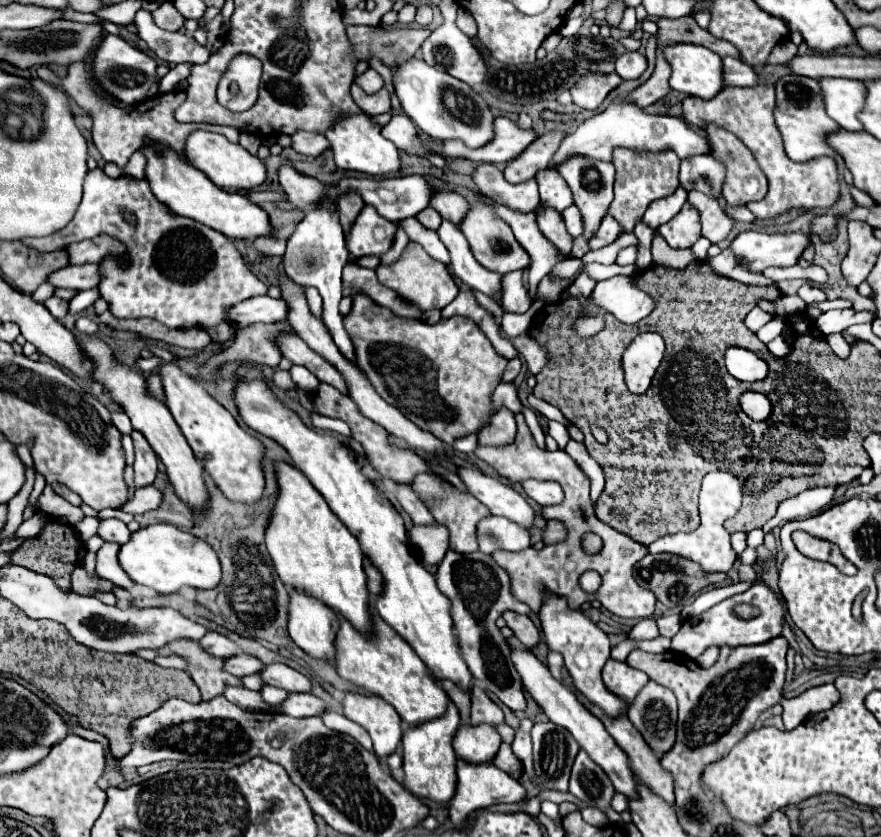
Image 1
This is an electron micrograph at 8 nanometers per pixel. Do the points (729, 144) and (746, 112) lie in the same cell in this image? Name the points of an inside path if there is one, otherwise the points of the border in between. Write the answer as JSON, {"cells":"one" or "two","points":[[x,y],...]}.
{"cells":"two","points":[[703,131],[707,127],[707,123],[712,123],[721,129],[735,134],[752,151],[760,168],[764,171],[768,183]]}

